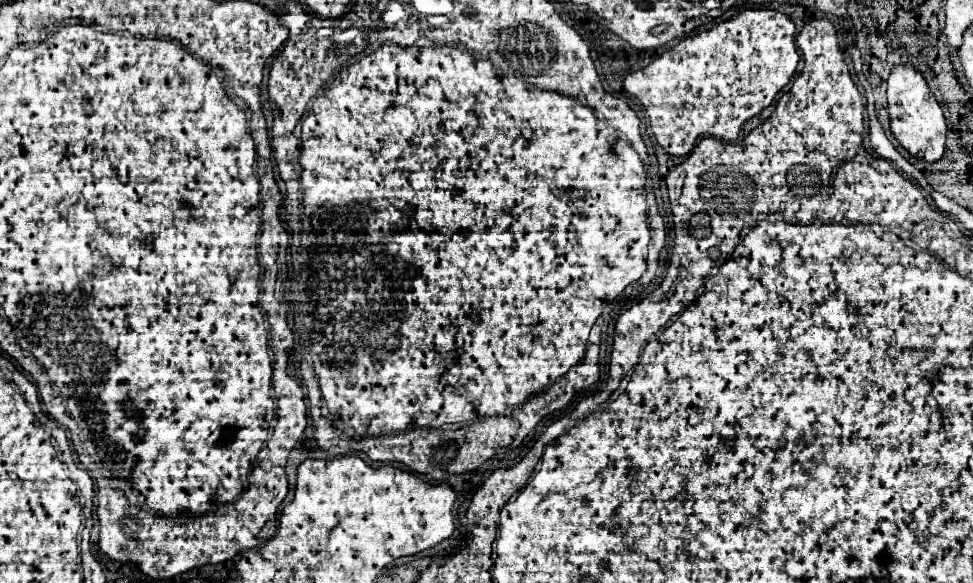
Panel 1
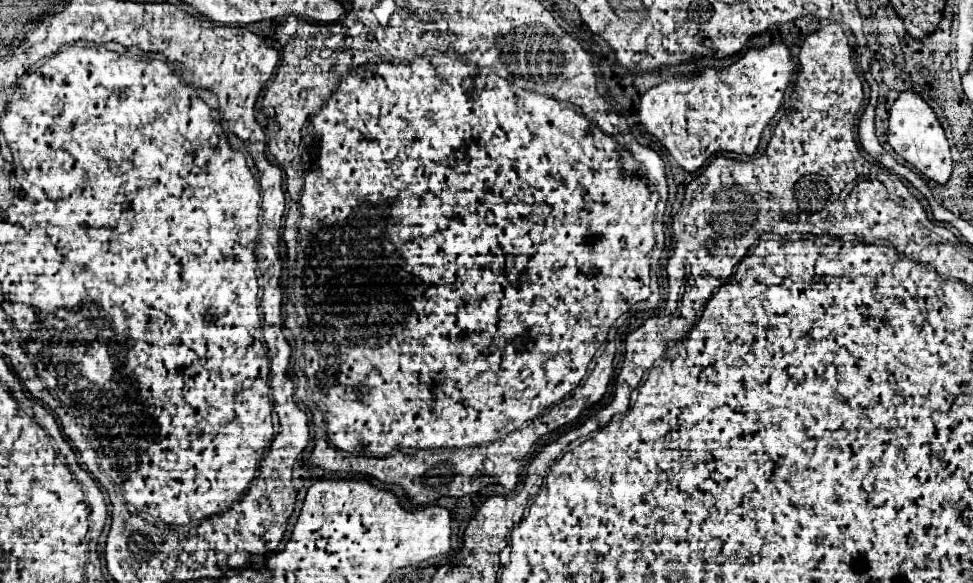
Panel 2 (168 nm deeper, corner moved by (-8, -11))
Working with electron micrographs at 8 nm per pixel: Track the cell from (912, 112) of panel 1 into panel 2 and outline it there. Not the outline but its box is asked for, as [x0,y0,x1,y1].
[887,92,951,184]

